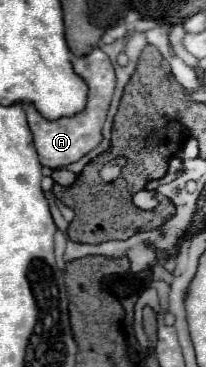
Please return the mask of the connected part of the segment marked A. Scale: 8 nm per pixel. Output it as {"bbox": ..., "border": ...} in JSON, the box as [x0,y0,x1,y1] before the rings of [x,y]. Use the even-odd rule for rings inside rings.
{"bbox":[23,49,115,169],"border":[[[93,49],[89,55],[77,57],[71,63],[73,63],[73,71],[89,87],[87,107],[81,113],[49,121],[31,103],[23,105],[31,133],[33,133],[33,139],[35,139],[39,161],[41,161],[41,165],[51,167],[51,169],[61,169],[61,167],[67,167],[67,165],[79,161],[81,157],[85,157],[89,151],[93,151],[103,141],[101,129],[103,129],[103,123],[107,119],[107,111],[109,111],[113,89],[115,89],[115,69],[113,69],[109,57],[101,49]]]}

